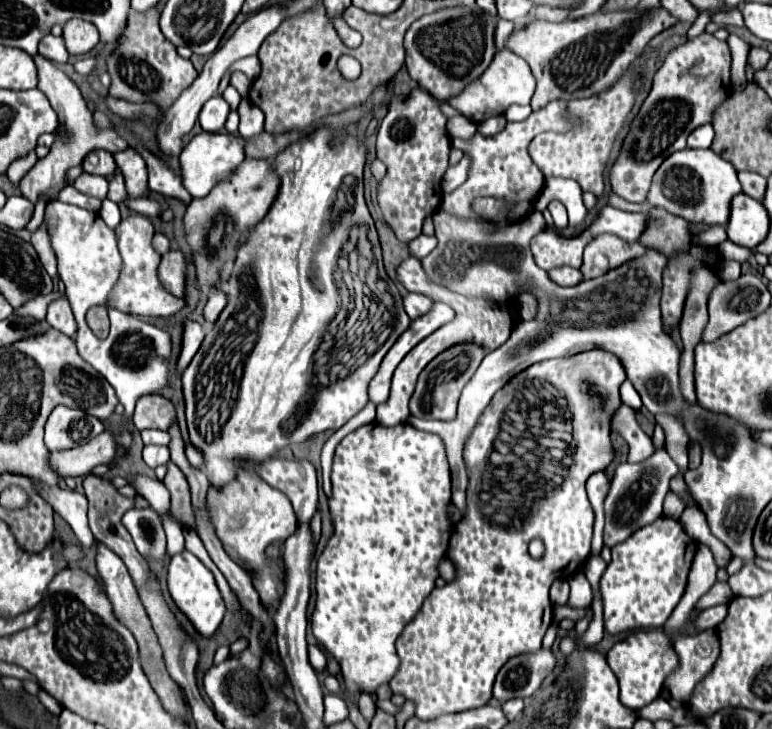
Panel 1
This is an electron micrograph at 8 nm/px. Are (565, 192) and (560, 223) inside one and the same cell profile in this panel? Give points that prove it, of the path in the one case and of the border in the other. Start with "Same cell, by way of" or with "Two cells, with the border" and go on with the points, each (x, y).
Two cells, with the border (547, 209), (547, 205), (551, 201), (555, 199), (561, 201), (569, 214), (569, 226)

